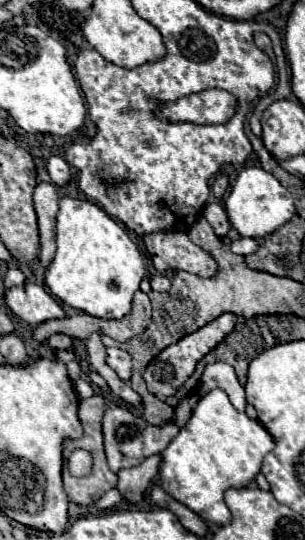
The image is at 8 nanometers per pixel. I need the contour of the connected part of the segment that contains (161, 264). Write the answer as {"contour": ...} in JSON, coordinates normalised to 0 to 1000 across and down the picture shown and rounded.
{"contour":[[[515,428],[469,435],[469,450],[495,469],[502,491],[521,506],[554,498],[620,502],[669,515],[695,513],[711,506],[711,487],[633,446],[620,446],[613,431],[600,428]]]}

